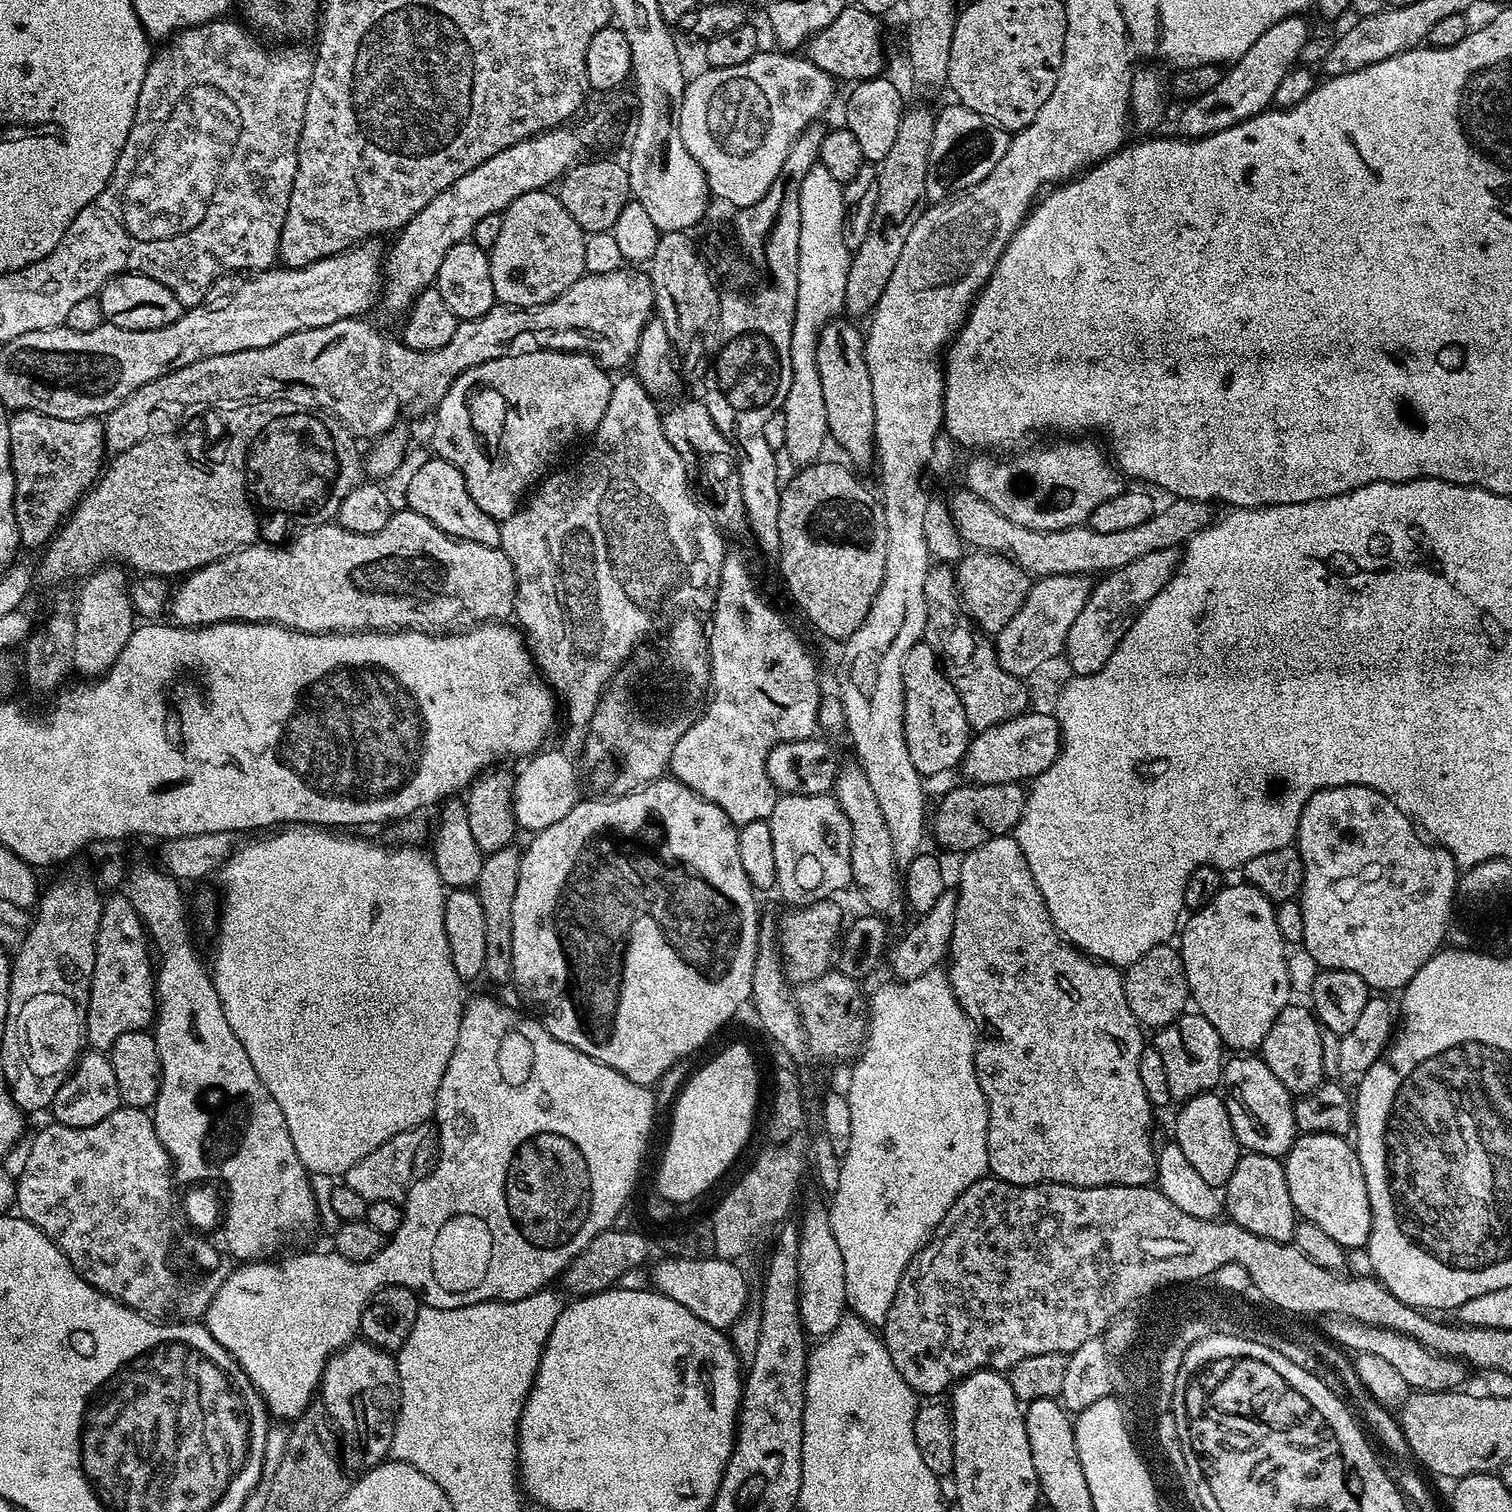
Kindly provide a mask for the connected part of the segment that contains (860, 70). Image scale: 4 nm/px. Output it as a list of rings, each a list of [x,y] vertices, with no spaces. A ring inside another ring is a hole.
[[[849,6],[826,26],[817,36],[813,36],[806,45],[807,59],[812,61],[818,70],[826,75],[840,80],[859,82],[879,77],[884,68],[884,44],[880,41],[880,23],[859,6]]]

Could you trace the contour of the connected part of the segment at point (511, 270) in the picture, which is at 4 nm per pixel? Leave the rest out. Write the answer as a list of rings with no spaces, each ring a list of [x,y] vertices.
[[[540,189],[522,194],[502,218],[501,233],[489,251],[491,282],[499,305],[536,308],[560,297],[585,275],[587,235],[553,191]]]

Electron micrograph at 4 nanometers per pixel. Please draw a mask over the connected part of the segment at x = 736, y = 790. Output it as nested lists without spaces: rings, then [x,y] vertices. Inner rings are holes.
[[[729,551],[725,555],[720,571],[720,581],[714,593],[714,604],[715,600],[716,609],[712,612],[712,628],[710,624],[710,631],[708,632],[708,656],[712,659],[710,695],[704,705],[704,711],[700,713],[700,717],[696,719],[694,726],[690,726],[690,730],[686,730],[686,734],[682,734],[682,738],[678,738],[678,746],[674,746],[670,772],[681,784],[685,784],[690,790],[697,792],[704,800],[714,802],[714,806],[721,808],[732,819],[733,824],[743,826],[750,822],[767,820],[776,805],[778,793],[775,786],[770,782],[766,770],[770,750],[774,750],[776,744],[783,744],[786,740],[811,740],[817,735],[816,715],[820,712],[820,680],[816,677],[815,658],[804,649],[799,634],[788,625],[787,618],[760,593],[760,588],[756,585],[756,580],[752,577],[752,572],[748,569],[748,564],[744,561],[742,553]]]

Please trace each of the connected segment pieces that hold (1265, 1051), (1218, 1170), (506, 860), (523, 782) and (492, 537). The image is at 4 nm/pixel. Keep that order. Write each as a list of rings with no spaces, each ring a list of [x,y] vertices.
[[[1290,1002],[1278,1014],[1270,1034],[1260,1043],[1259,1055],[1274,1070],[1274,1078],[1293,1094],[1303,1094],[1317,1088],[1325,1079],[1322,1062],[1322,1025],[1316,1019],[1311,1007],[1304,1008],[1297,1002]]]
[[[1215,1091],[1203,1092],[1183,1101],[1179,1108],[1174,1143],[1186,1154],[1187,1161],[1198,1170],[1203,1181],[1208,1182],[1214,1189],[1223,1189],[1230,1174],[1234,1174],[1234,1166],[1238,1166],[1242,1155],[1240,1143],[1234,1134],[1234,1126],[1230,1126],[1230,1114],[1224,1105],[1223,1095]]]
[[[519,847],[503,848],[485,855],[482,874],[475,886],[478,902],[482,902],[482,918],[486,918],[486,966],[484,976],[496,984],[508,984],[514,962],[514,890],[518,890],[518,870],[522,852]]]
[[[541,750],[527,761],[521,772],[515,773],[516,781],[512,787],[512,810],[517,829],[535,834],[546,830],[546,826],[554,826],[570,814],[570,810],[581,799],[580,776],[568,756],[560,752]]]
[[[439,458],[431,459],[413,470],[412,477],[408,480],[407,507],[422,514],[422,518],[434,522],[438,530],[456,536],[459,540],[482,542],[482,546],[498,548],[500,524],[483,512],[474,498],[470,498],[470,490],[466,490],[466,482],[453,464]]]

